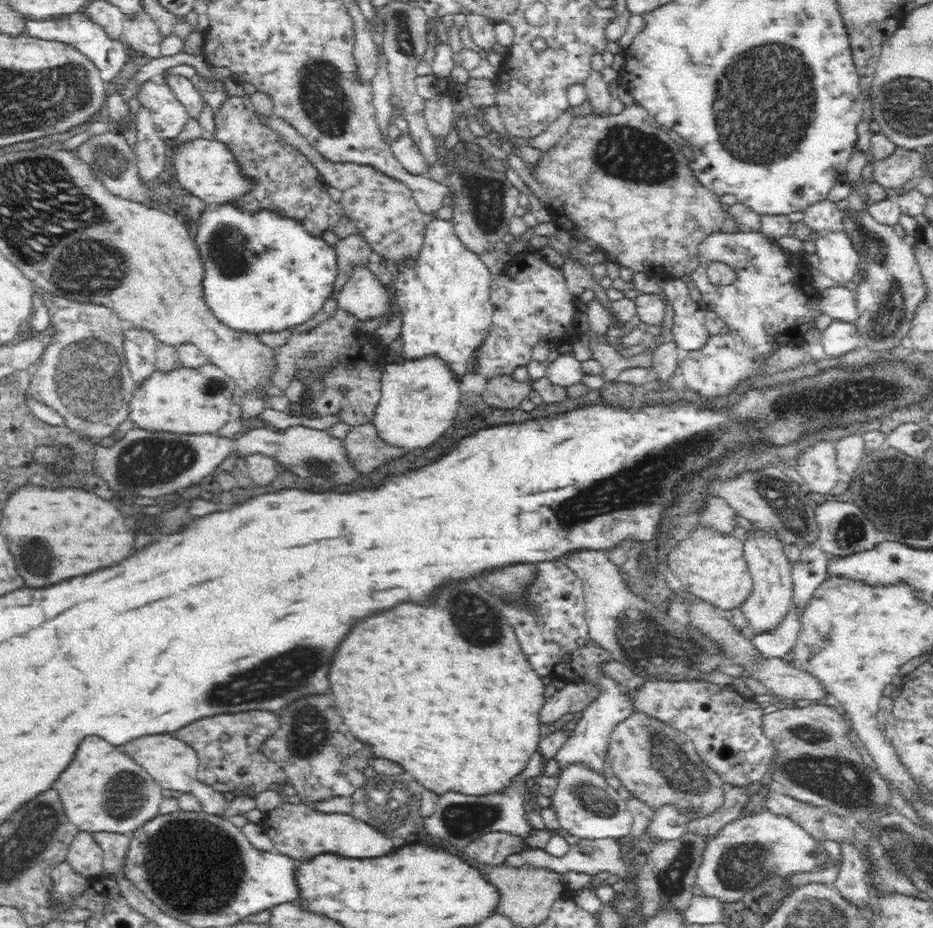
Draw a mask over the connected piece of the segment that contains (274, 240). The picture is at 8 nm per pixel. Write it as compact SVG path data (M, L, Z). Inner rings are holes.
M224 204L200 217L194 238L204 261L204 295L218 320L232 330L280 332L310 320L333 296L338 276L338 253L321 237L313 236L297 220L269 210L248 211Z

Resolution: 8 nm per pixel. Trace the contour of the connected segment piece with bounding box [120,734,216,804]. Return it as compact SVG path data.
M156 734L156 736L142 736L140 740L132 740L120 748L124 748L128 756L132 756L140 766L146 768L148 775L156 780L160 788L180 790L184 793L192 792L198 798L202 798L202 804L206 804L206 800L210 800L210 804L216 802L214 788L208 790L208 786L204 786L204 782L200 782L198 778L199 758L190 744L168 734L160 734L160 736Z

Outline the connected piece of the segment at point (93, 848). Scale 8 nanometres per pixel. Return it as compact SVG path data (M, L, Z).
M79 830L71 843L66 861L87 878L103 874L104 852L96 843L92 832Z

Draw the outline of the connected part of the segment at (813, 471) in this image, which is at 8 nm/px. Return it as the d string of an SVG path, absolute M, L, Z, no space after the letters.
M818 440L808 446L796 458L794 466L813 493L828 494L844 477L837 465L837 450L832 440Z

